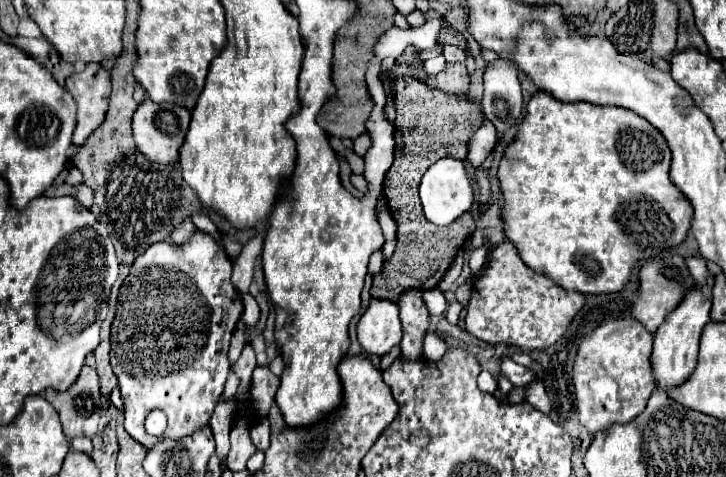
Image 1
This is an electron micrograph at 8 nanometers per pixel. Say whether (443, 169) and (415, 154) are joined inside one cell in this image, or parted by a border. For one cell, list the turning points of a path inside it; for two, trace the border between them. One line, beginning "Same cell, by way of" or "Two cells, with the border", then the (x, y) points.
Two cells, with the border (464, 161), (452, 157), (439, 159), (422, 176), (419, 193), (421, 205), (423, 206), (425, 217), (432, 223)

